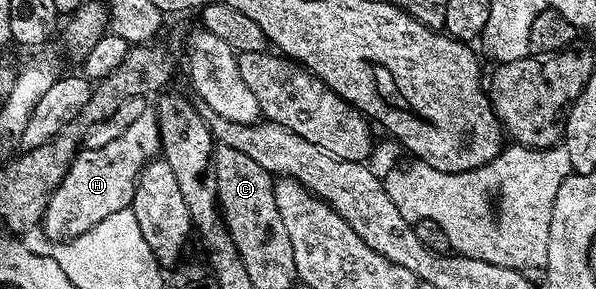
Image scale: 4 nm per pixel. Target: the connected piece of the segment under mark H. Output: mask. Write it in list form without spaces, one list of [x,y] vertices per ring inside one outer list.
[[[151,108],[129,125],[117,140],[96,150],[80,149],[69,172],[65,172],[65,180],[61,180],[61,184],[47,201],[41,219],[41,230],[55,238],[51,240],[56,243],[67,242],[101,224],[105,216],[113,216],[113,212],[128,209],[140,172],[144,166],[156,161],[159,153],[159,125],[155,111]]]

